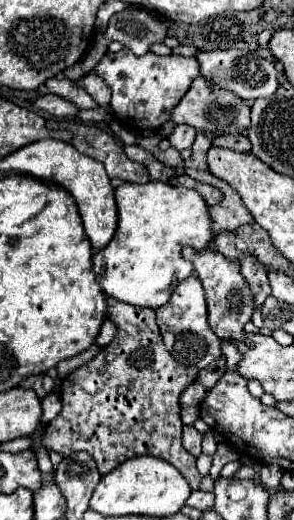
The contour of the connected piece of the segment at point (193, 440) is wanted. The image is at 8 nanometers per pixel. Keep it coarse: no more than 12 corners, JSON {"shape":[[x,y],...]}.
{"shape":[[183,426],[183,446],[197,458],[203,434]]}

